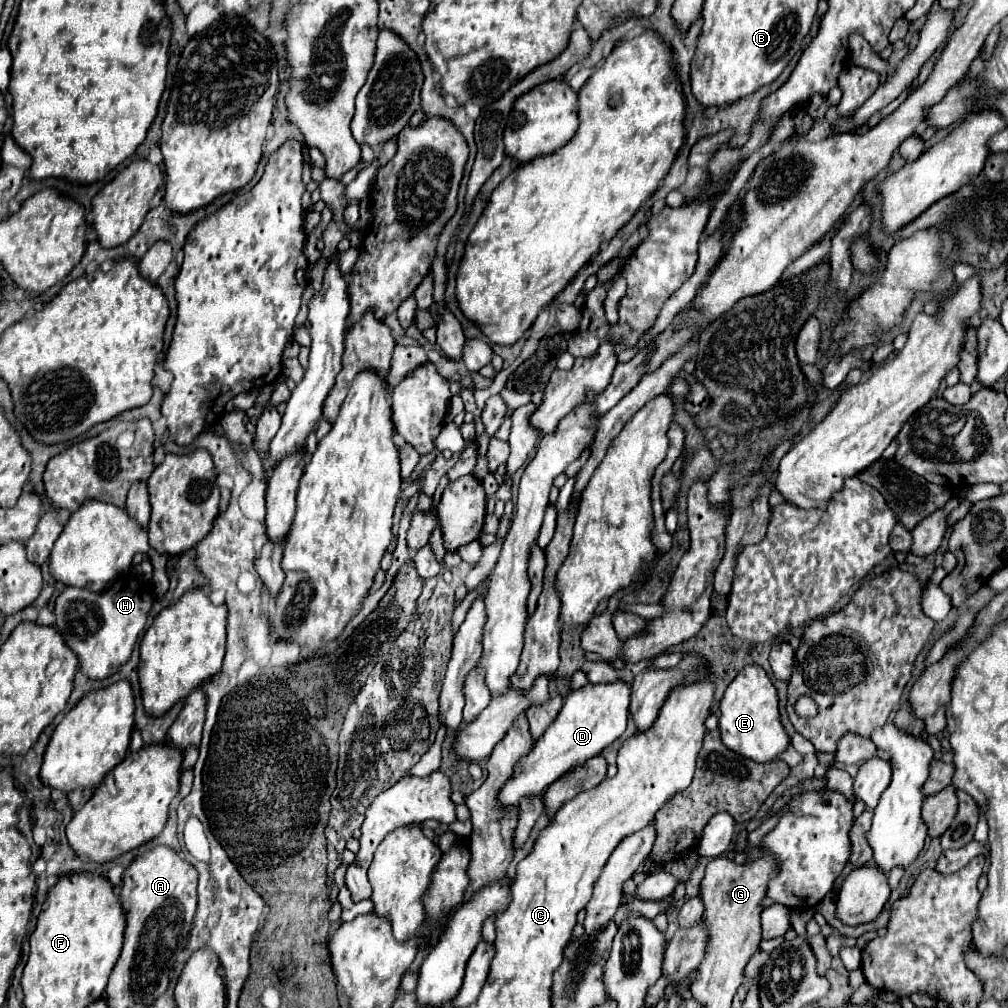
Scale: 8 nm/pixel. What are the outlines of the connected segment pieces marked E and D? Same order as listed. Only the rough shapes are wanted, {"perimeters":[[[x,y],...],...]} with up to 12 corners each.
{"perimeters":[[[745,666],[721,698],[721,740],[767,764],[787,750],[779,694]],[[623,680],[569,692],[501,802],[535,796],[627,728]]]}

